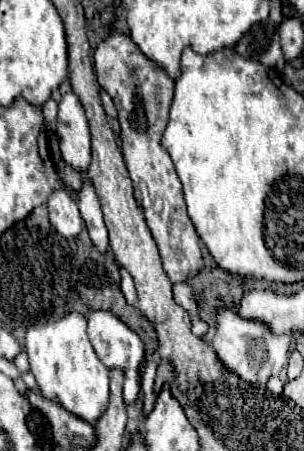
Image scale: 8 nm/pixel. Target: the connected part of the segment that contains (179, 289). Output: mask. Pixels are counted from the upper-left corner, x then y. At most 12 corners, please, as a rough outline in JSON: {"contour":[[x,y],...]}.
{"contour":[[187,283],[173,285],[175,301],[195,313],[193,293]]}

